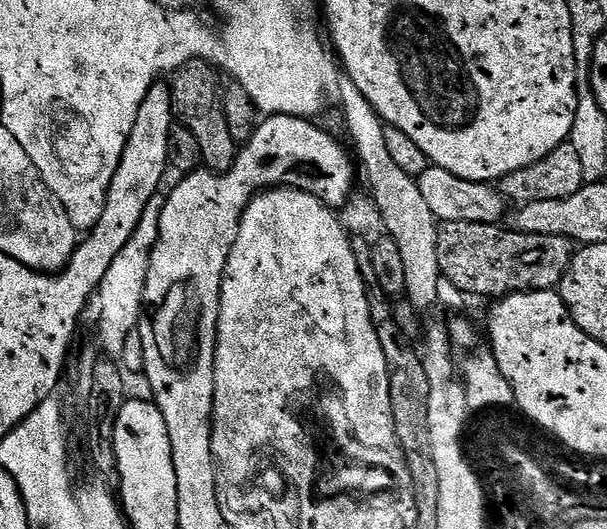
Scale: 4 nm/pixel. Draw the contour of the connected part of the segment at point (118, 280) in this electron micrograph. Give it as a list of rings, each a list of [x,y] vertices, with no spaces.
[[[158,195],[149,201],[144,212],[141,215],[141,222],[134,230],[133,237],[130,238],[129,244],[121,249],[121,253],[117,255],[116,260],[113,261],[109,267],[106,277],[103,279],[99,290],[97,292],[97,303],[99,299],[99,341],[103,349],[102,354],[109,360],[117,364],[122,364],[123,355],[125,351],[125,340],[129,337],[129,333],[138,328],[139,321],[142,319],[142,312],[144,310],[144,281],[148,273],[148,263],[151,260],[151,251],[153,245],[157,241],[157,233],[160,232],[161,211],[164,209],[165,197]]]

